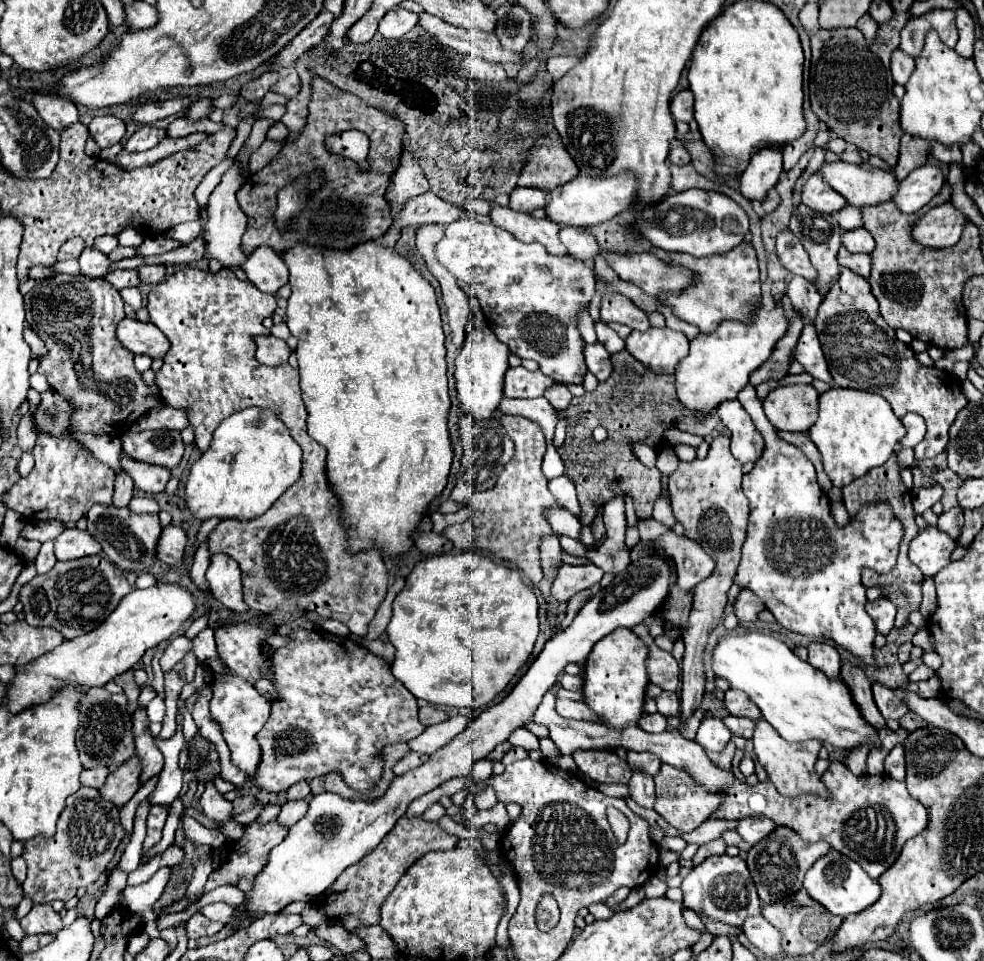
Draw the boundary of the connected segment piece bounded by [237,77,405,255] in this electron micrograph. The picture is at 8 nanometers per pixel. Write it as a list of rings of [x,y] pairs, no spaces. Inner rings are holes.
[[[315,77],[311,81],[311,103],[309,103],[309,117],[307,117],[307,125],[303,129],[303,133],[299,135],[299,139],[295,139],[293,143],[285,145],[275,157],[273,161],[263,167],[261,171],[249,175],[245,179],[245,183],[241,185],[241,189],[237,191],[237,201],[241,205],[241,209],[245,211],[245,215],[249,217],[249,223],[247,223],[247,231],[243,235],[243,243],[241,243],[241,249],[245,251],[245,255],[249,255],[253,249],[257,249],[257,245],[269,245],[273,247],[275,251],[285,251],[289,249],[289,245],[295,245],[297,241],[303,241],[307,245],[325,245],[325,247],[335,247],[335,249],[347,249],[347,247],[353,247],[357,243],[363,243],[363,241],[379,241],[387,229],[393,225],[393,215],[389,213],[389,205],[385,201],[385,185],[389,183],[389,173],[393,173],[395,165],[397,165],[397,149],[401,149],[401,141],[403,141],[403,131],[401,129],[401,121],[389,117],[387,113],[381,113],[381,109],[375,109],[371,105],[367,105],[365,101],[361,101],[357,95],[353,93],[347,93],[347,91],[341,91],[337,89],[335,85],[331,85],[329,81],[321,79],[321,77]],[[347,129],[361,129],[363,133],[369,135],[371,139],[371,151],[369,151],[369,171],[361,171],[357,167],[355,161],[343,157],[343,155],[337,155],[337,153],[331,153],[327,147],[325,147],[325,139],[331,137],[331,135],[339,135]],[[313,169],[323,169],[325,171],[325,187],[321,189],[321,193],[317,193],[317,197],[309,203],[311,207],[305,209],[305,213],[301,213],[301,217],[295,219],[293,223],[293,231],[291,233],[279,233],[279,229],[275,227],[275,219],[273,219],[273,213],[275,213],[275,205],[277,205],[277,191],[285,185],[285,183],[291,183],[295,177],[303,175],[303,173],[311,173]]]

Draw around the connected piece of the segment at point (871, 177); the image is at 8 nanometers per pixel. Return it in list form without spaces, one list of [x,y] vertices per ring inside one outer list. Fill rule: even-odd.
[[[823,163],[819,173],[827,185],[841,193],[853,207],[885,203],[893,197],[899,185],[893,171],[881,171],[869,163]]]

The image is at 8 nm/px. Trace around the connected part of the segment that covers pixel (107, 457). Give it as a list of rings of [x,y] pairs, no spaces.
[[[71,433],[71,435],[81,445],[85,445],[91,453],[95,453],[99,461],[109,465],[117,475],[125,473],[123,465],[117,465],[121,463],[121,441],[117,437],[89,437],[89,435],[77,435],[77,433]]]

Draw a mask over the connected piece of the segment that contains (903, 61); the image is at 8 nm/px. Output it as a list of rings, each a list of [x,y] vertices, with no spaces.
[[[895,49],[891,55],[891,73],[895,83],[905,85],[909,77],[915,71],[915,59],[911,59],[907,53],[901,53],[901,49]]]

